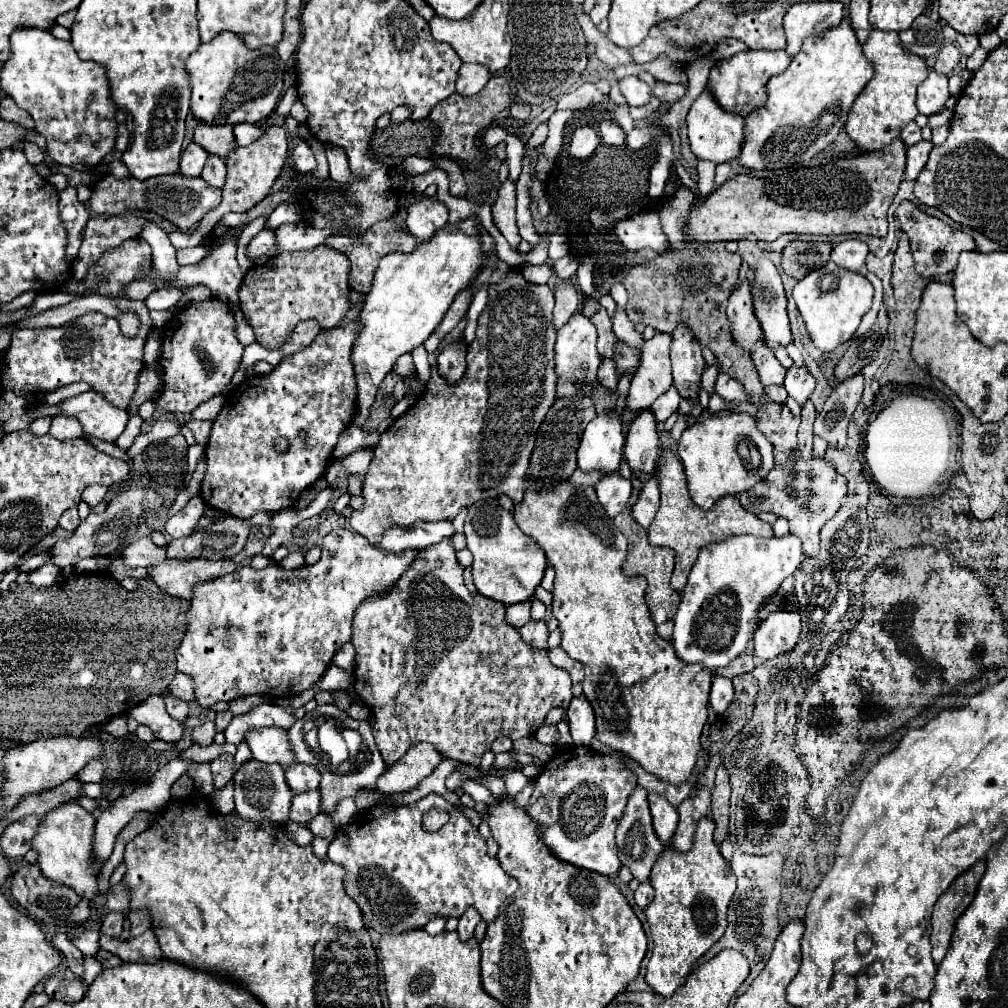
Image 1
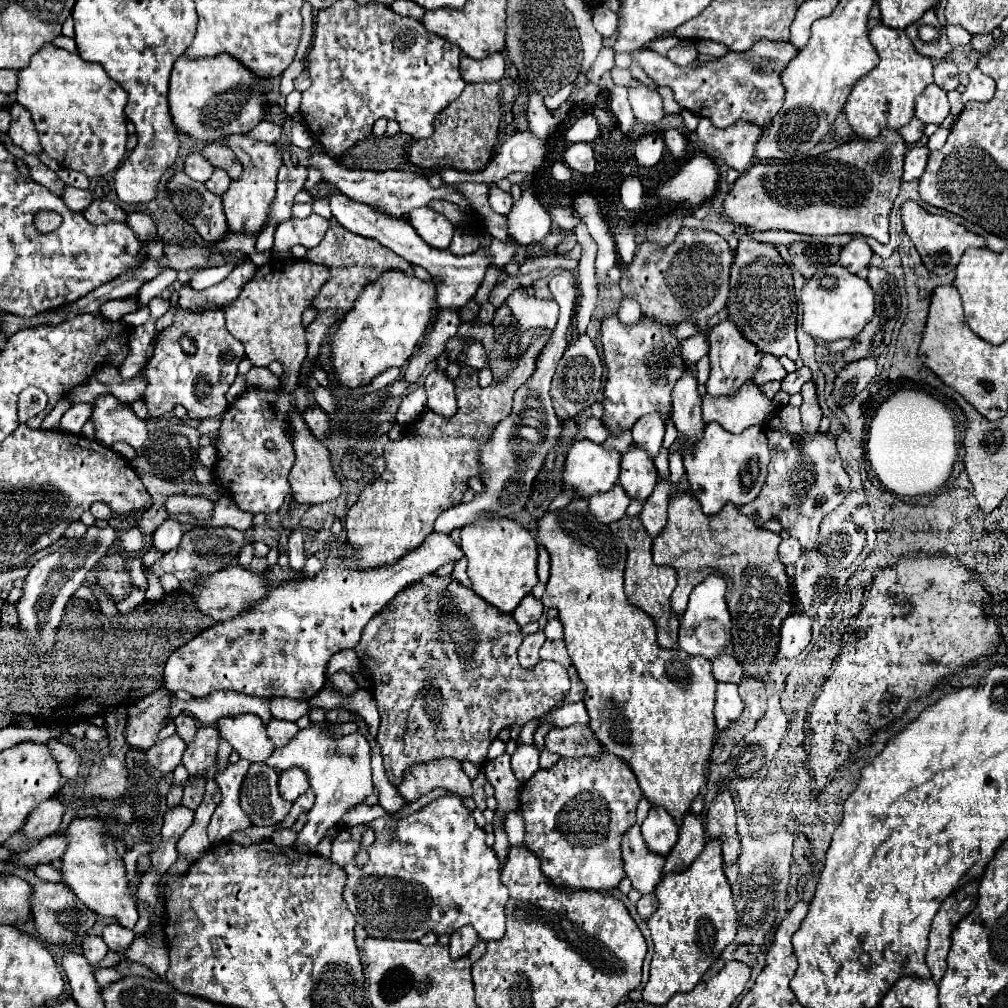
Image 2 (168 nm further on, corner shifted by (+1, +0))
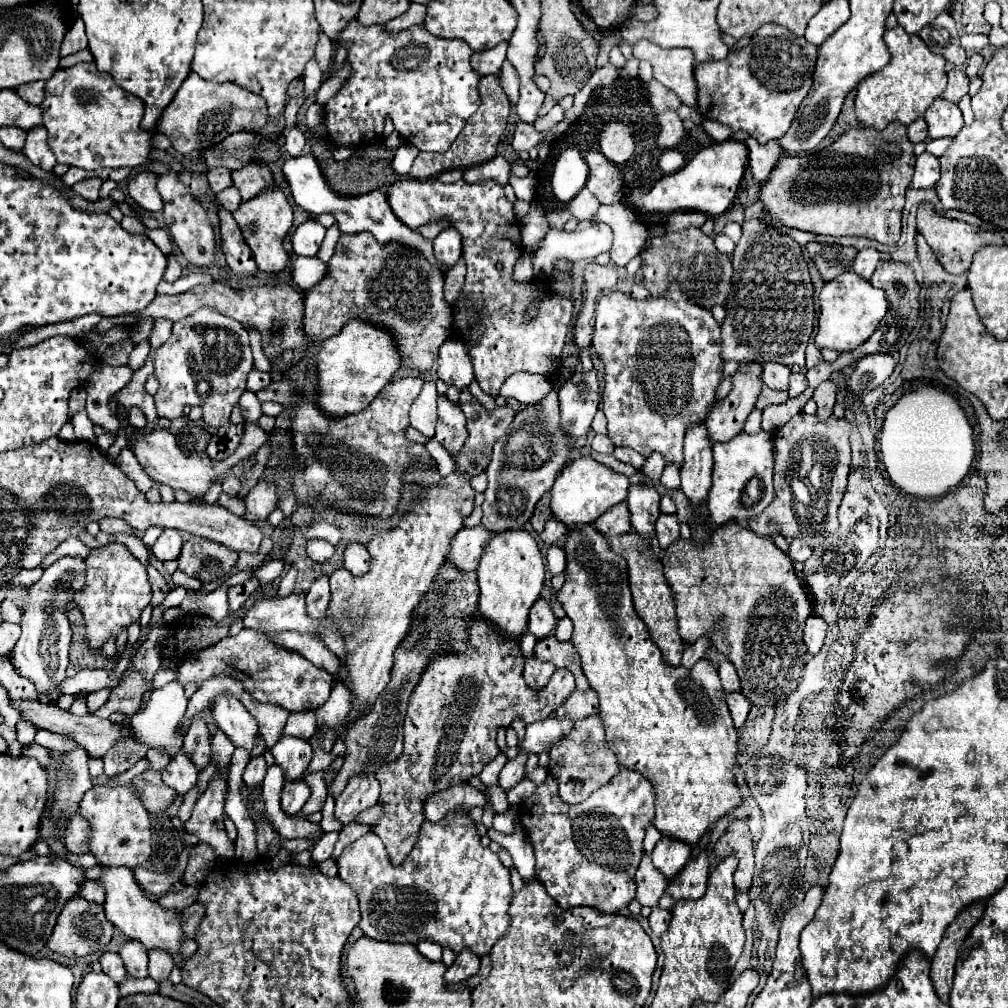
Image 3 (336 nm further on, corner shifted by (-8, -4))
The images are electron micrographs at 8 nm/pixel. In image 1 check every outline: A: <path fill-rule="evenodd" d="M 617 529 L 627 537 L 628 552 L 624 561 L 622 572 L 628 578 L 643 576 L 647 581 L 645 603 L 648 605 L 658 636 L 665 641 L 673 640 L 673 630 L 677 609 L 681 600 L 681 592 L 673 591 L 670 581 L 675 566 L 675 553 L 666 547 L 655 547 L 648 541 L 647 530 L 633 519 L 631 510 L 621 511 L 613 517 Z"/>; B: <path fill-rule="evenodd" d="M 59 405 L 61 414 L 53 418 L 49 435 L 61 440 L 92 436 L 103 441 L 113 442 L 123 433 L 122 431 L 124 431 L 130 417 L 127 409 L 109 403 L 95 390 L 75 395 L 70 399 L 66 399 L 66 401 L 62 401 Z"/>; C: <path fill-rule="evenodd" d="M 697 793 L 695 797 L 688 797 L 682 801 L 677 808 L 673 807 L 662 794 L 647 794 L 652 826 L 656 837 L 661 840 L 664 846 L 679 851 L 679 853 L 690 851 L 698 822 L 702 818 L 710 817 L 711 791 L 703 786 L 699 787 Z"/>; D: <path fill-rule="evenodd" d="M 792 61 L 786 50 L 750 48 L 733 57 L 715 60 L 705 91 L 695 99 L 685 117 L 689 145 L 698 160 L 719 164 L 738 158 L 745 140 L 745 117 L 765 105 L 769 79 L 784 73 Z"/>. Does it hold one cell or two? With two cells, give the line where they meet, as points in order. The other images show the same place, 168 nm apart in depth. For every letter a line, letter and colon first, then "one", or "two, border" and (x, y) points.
A: one
B: two, border (61, 414), (73, 416), (79, 422), (85, 436)
C: two, border (677, 808), (678, 821), (670, 840), (670, 846)
D: two, border (705, 89), (722, 109), (728, 113), (737, 113), (744, 117)

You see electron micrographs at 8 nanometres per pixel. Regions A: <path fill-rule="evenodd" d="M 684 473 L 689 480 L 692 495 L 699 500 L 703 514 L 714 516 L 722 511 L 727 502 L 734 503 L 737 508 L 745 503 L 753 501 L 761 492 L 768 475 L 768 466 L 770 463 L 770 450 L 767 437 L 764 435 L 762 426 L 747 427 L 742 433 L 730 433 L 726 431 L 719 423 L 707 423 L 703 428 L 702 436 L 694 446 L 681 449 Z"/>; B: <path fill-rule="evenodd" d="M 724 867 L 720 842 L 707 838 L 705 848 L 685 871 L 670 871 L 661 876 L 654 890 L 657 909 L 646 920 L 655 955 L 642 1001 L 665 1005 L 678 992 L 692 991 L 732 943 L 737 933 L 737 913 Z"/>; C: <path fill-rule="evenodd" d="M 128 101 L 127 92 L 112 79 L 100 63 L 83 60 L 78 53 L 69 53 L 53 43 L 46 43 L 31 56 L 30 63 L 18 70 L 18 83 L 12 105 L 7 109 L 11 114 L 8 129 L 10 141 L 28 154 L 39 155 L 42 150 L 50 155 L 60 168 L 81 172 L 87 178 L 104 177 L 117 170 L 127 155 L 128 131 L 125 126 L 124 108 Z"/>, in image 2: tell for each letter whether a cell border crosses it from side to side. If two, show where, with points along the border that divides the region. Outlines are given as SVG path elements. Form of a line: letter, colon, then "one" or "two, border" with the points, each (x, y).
A: one
B: one
C: two, border (13, 101), (18, 102), (30, 114), (31, 122), (35, 127), (42, 149)

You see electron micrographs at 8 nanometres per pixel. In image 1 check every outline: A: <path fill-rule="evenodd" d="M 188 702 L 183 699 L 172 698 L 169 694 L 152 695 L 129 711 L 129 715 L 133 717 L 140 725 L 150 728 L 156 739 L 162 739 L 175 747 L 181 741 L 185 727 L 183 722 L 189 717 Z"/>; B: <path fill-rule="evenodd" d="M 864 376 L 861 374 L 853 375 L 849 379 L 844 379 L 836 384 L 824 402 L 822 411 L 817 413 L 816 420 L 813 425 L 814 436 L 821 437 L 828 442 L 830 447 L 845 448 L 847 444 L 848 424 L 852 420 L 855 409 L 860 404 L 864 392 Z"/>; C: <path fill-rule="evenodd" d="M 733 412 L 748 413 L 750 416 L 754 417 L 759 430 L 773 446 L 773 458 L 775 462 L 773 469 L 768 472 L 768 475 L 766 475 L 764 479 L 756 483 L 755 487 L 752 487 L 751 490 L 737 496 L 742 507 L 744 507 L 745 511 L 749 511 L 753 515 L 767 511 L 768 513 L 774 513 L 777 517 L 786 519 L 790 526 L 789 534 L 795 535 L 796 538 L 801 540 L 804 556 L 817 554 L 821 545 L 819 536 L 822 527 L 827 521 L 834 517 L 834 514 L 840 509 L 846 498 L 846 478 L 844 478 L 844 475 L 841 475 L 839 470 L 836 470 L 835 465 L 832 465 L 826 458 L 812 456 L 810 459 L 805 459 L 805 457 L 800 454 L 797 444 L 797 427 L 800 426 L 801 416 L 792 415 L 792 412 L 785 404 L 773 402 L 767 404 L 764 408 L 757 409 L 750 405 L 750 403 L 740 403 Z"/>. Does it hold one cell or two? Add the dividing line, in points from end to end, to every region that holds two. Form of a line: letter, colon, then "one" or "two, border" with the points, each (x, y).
A: two, border (163, 695), (166, 711), (177, 721), (182, 722)
B: one
C: one

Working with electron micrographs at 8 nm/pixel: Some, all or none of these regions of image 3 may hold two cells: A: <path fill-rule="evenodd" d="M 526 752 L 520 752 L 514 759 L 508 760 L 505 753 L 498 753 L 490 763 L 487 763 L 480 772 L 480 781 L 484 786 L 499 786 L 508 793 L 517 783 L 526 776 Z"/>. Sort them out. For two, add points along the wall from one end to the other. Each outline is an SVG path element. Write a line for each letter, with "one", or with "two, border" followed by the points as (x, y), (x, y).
A: two, border (509, 760), (499, 770), (497, 776), (498, 785)

